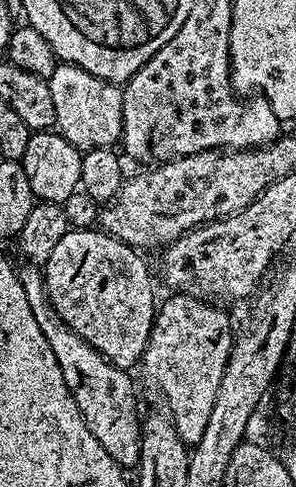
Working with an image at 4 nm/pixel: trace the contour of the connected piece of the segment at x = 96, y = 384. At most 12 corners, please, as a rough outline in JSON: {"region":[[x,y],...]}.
{"region":[[17,270],[63,380],[107,456],[141,461],[130,375],[53,313],[45,276]]}

